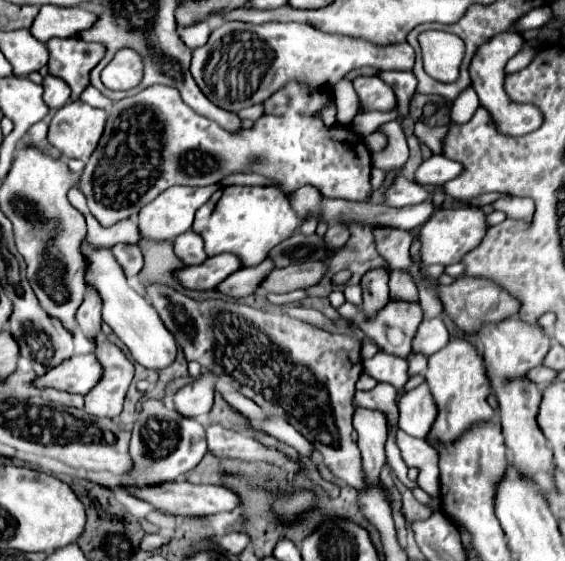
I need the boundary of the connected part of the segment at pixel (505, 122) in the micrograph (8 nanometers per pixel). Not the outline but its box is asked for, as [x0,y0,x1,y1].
[469,33,543,137]

